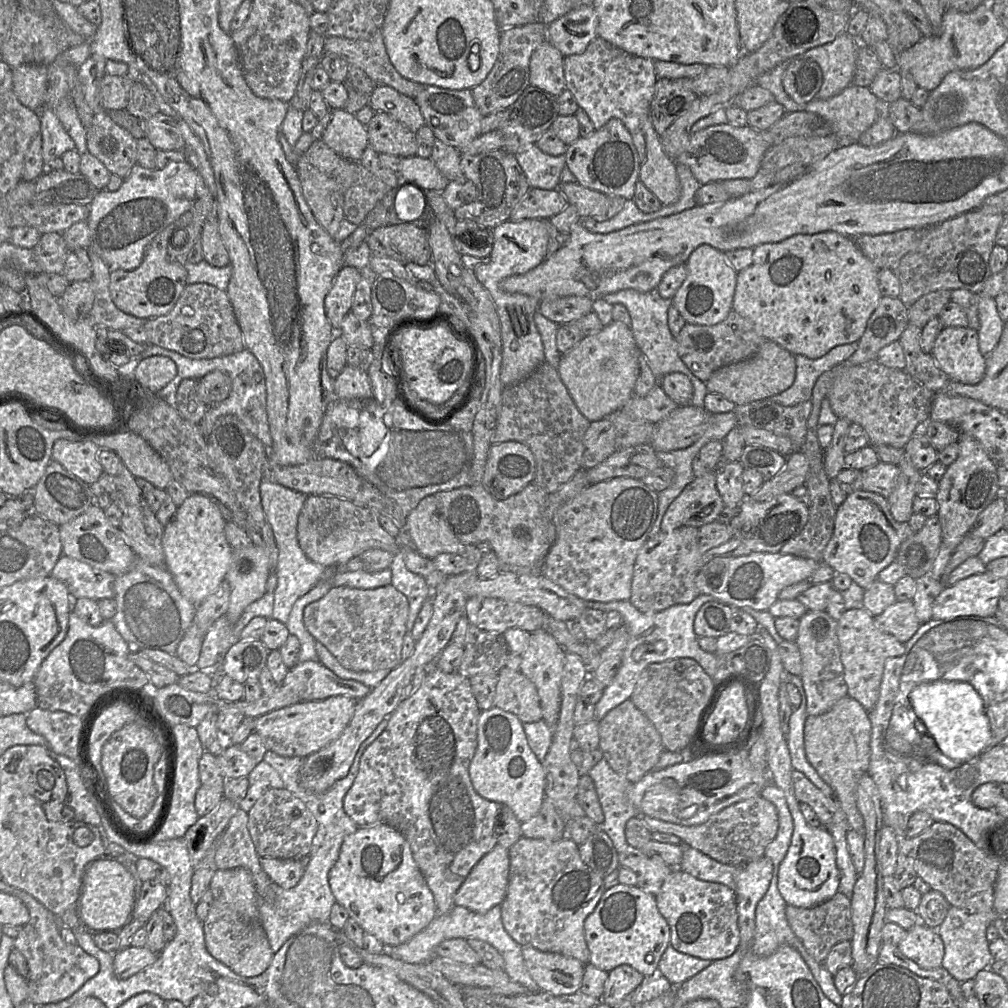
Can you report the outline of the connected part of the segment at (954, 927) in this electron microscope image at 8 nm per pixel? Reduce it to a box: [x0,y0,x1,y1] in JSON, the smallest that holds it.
[937,906,1006,983]

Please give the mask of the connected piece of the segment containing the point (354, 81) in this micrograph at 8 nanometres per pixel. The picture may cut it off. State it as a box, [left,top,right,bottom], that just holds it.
[344,64,376,114]

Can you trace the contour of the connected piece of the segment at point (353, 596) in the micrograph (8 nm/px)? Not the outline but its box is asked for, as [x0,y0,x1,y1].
[303,585,409,672]

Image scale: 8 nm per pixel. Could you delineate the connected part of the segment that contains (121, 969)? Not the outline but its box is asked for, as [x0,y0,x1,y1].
[114,947,159,979]

